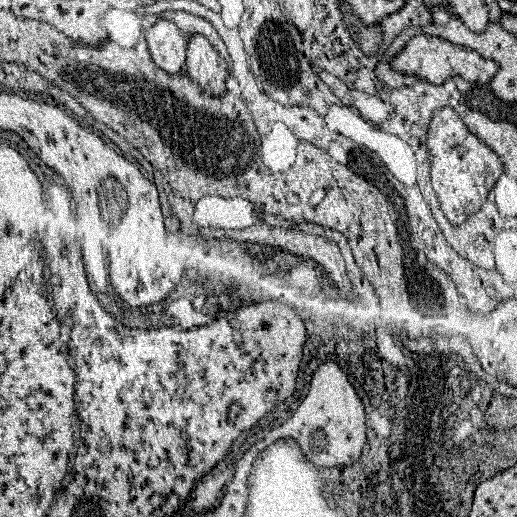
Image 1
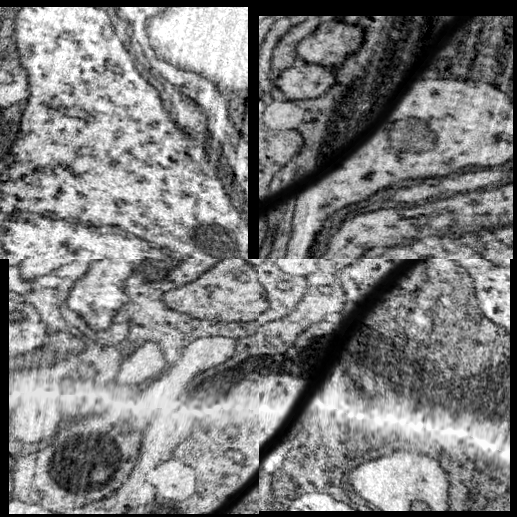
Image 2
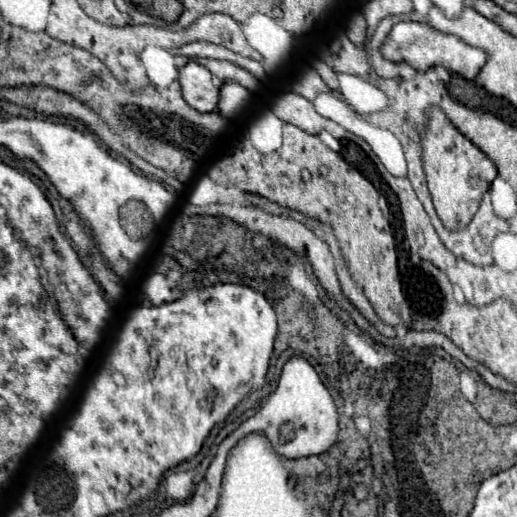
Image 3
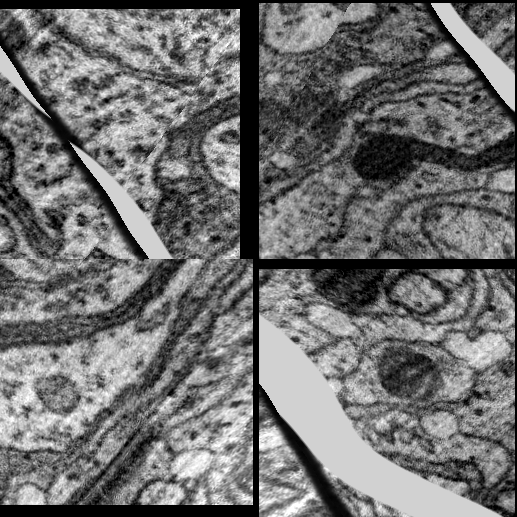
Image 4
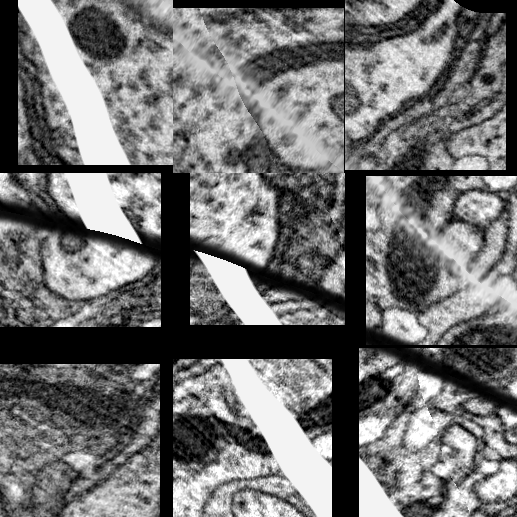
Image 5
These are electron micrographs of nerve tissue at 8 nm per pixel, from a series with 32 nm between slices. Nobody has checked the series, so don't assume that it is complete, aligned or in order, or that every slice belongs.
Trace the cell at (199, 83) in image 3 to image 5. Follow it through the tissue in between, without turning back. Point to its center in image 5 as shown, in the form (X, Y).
(475, 208)

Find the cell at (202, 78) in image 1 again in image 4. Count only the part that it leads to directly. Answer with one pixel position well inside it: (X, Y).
(416, 293)

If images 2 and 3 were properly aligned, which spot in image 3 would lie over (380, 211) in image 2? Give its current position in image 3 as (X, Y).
(50, 207)

